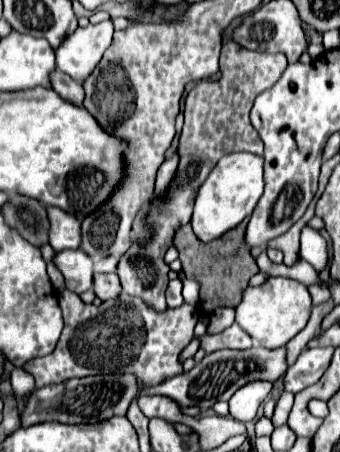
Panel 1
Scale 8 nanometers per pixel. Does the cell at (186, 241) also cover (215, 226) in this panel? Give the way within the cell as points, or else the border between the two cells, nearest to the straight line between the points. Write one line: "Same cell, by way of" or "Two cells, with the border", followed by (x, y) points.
Two cells, with the border (190, 223), (196, 238), (201, 243), (208, 243), (221, 238), (244, 220)

